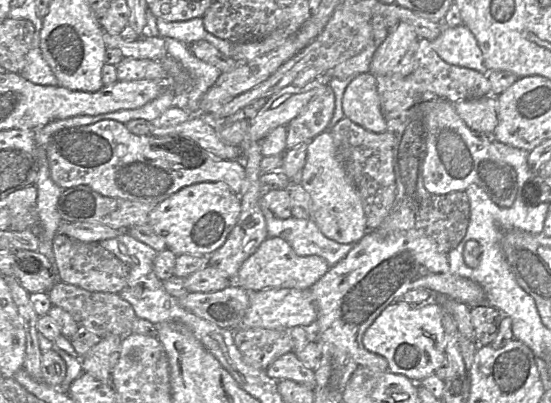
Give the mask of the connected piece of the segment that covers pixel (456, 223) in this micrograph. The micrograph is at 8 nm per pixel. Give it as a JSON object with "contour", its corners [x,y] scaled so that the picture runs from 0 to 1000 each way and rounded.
{"contour":[[[690,186],[682,196],[702,328],[710,328],[717,340],[713,414],[719,484],[704,536],[679,571],[693,581],[757,571],[789,598],[811,630],[829,613],[846,583],[853,509],[842,474],[793,484],[779,479],[770,464],[766,419],[779,337],[773,258],[800,243],[744,186]]]}

